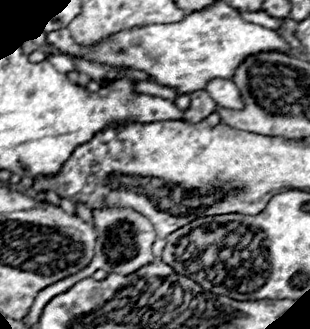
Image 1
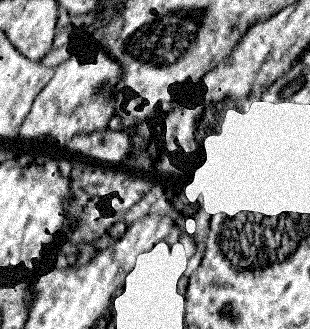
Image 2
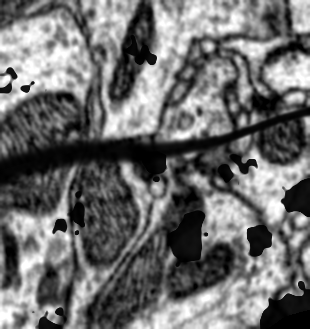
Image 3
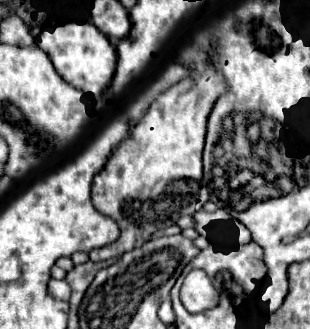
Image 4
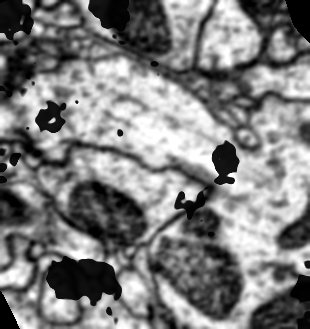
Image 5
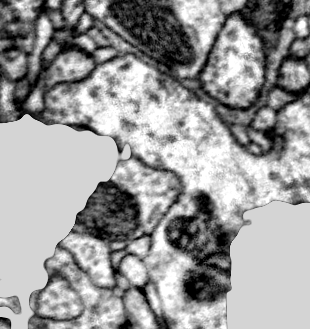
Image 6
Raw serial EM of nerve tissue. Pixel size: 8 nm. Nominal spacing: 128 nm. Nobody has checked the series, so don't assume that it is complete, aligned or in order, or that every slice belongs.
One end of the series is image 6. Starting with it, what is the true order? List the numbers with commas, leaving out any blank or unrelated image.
6, 5, 4, 1, 2, 3

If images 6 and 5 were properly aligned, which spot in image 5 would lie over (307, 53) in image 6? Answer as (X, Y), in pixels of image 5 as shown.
(299, 42)

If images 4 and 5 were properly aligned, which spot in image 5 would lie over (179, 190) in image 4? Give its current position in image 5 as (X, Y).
(132, 220)

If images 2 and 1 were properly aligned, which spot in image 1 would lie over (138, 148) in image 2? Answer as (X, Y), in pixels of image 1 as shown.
(169, 131)

